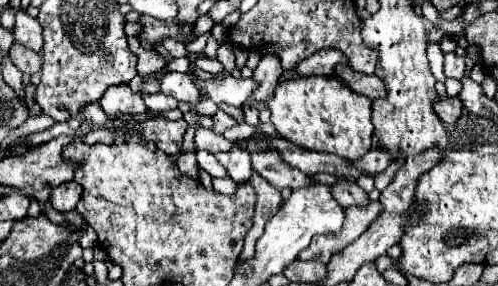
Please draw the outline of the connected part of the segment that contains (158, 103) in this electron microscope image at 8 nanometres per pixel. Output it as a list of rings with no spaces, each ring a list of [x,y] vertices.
[[[162,92],[146,94],[144,102],[146,102],[146,108],[152,110],[152,112],[166,112],[166,110],[174,108],[174,98],[170,98],[170,96],[162,94]]]

